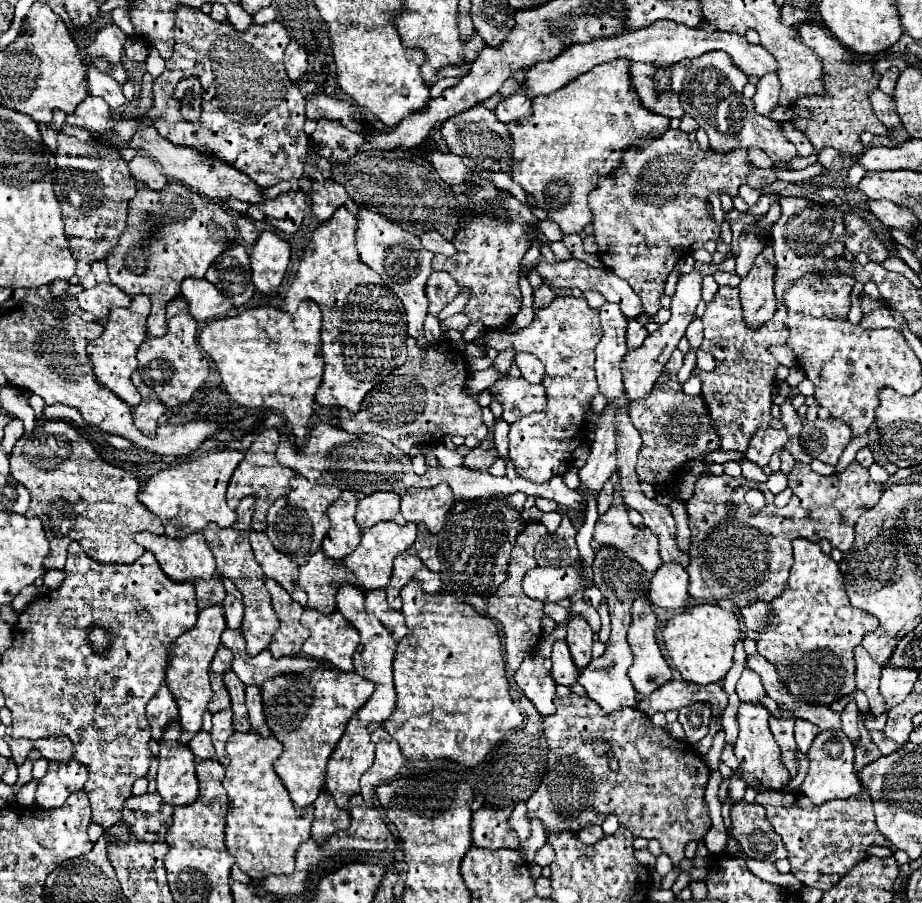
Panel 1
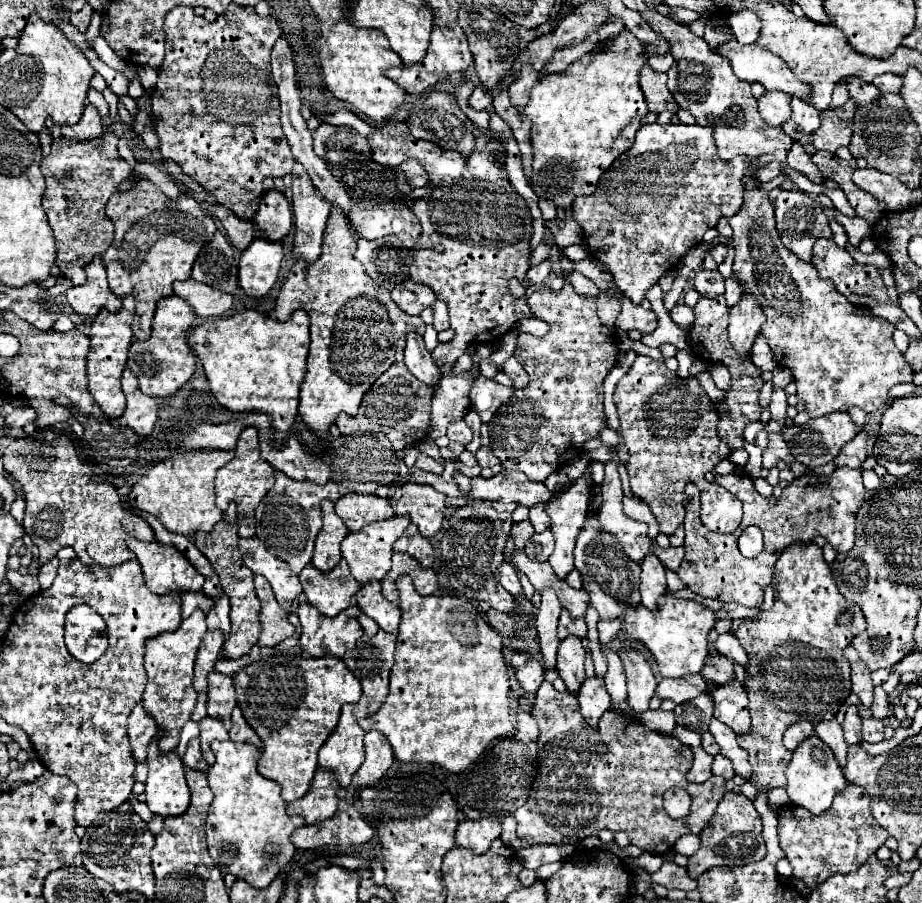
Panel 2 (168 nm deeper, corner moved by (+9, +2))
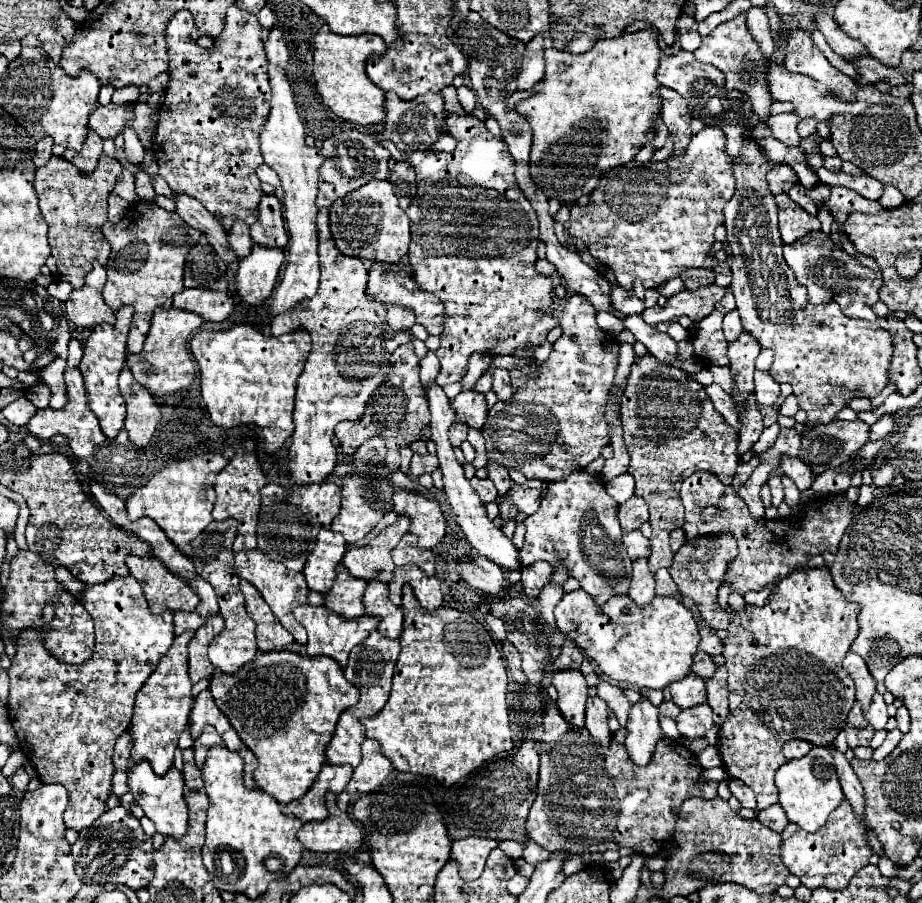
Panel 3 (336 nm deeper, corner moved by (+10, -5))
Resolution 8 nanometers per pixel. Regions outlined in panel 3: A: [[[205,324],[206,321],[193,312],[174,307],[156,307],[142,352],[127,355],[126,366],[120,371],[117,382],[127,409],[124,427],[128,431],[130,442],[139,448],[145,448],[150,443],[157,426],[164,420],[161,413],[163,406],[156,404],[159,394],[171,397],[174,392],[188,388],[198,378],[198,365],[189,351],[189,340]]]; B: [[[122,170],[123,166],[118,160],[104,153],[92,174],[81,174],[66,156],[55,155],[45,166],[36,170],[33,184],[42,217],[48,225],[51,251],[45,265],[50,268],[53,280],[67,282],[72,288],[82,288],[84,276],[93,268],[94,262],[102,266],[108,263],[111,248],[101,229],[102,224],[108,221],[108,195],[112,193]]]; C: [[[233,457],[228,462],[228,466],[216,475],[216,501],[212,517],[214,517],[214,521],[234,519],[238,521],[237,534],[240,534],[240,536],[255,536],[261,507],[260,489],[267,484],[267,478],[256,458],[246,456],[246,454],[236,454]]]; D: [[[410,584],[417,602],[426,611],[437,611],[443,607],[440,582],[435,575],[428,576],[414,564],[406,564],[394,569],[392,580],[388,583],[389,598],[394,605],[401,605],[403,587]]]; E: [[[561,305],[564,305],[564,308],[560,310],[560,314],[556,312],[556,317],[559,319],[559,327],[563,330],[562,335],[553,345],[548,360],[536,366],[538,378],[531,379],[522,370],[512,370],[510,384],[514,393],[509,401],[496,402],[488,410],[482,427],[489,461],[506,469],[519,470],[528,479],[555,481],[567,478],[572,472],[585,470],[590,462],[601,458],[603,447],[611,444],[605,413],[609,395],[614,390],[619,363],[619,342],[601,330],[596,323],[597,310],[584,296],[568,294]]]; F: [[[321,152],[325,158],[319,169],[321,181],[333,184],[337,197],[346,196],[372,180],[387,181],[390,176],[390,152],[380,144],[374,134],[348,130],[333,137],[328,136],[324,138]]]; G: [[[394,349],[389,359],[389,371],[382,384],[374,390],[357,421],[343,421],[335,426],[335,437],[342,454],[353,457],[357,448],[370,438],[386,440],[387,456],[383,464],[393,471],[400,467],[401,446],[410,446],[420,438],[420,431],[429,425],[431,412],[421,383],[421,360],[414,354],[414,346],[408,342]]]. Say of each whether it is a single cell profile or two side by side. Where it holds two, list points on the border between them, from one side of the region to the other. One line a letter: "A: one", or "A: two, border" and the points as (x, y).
A: two, border (125, 366), (137, 381), (157, 396)
B: one
C: one
D: one
E: one
F: one
G: one

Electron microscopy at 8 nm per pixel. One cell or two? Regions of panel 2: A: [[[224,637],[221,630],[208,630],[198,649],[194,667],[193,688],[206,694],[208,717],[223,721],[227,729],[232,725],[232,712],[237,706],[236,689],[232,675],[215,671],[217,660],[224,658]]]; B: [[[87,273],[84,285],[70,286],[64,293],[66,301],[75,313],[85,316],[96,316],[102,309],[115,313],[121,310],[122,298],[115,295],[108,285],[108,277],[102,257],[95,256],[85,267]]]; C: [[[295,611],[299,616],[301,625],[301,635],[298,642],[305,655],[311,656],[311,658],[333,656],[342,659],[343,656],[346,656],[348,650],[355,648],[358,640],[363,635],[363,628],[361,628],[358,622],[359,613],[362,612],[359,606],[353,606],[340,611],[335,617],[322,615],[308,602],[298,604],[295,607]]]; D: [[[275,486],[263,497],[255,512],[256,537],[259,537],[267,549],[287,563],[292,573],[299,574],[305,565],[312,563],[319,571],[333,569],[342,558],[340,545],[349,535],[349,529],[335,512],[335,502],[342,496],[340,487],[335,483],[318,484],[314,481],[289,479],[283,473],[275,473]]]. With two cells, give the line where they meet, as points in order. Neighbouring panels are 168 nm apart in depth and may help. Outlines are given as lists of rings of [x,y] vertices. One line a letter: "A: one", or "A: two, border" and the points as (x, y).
A: two, border (214, 670), (206, 677), (207, 693)
B: one
C: one
D: two, border (334, 502), (326, 498), (319, 505), (321, 525), (313, 541), (313, 552), (310, 561)

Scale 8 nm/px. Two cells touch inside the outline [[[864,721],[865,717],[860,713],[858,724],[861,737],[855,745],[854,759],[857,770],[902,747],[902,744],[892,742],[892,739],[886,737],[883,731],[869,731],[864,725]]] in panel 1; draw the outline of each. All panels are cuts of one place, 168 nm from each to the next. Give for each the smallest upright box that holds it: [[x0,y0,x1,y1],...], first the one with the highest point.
[[855,714,881,770],[869,731,902,756]]

